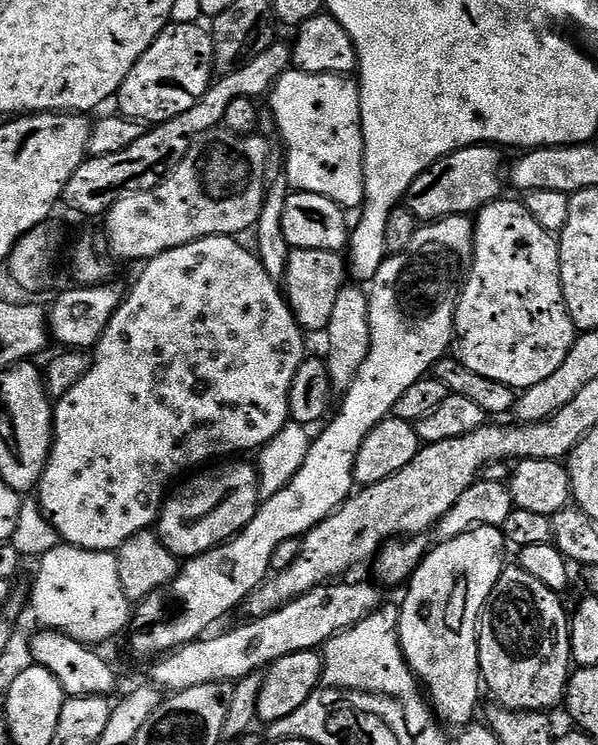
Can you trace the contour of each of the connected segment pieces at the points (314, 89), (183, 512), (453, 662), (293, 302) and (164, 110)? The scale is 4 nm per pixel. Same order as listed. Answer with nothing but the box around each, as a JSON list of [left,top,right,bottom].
[[270,70,364,210],[158,462,262,558],[399,528,506,725],[282,248,346,333],[114,23,214,126]]

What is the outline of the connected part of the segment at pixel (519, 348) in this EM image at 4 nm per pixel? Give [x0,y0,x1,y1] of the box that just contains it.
[454,198,578,390]

